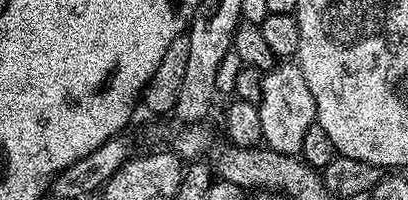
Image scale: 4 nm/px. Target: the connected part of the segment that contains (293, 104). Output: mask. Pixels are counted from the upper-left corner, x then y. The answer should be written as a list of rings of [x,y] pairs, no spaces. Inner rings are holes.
[[[277,63],[262,76],[257,110],[263,123],[264,144],[282,155],[300,154],[303,135],[307,135],[307,127],[314,125],[317,119],[315,99],[311,95],[311,87],[307,87],[307,79],[303,79],[300,65]]]

